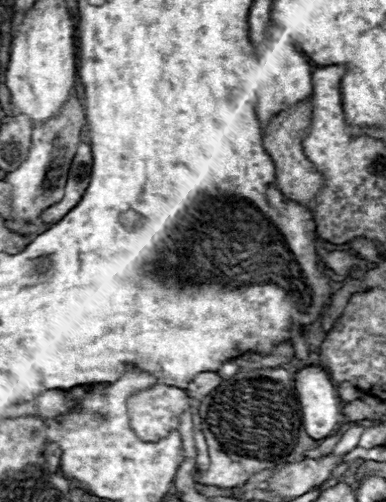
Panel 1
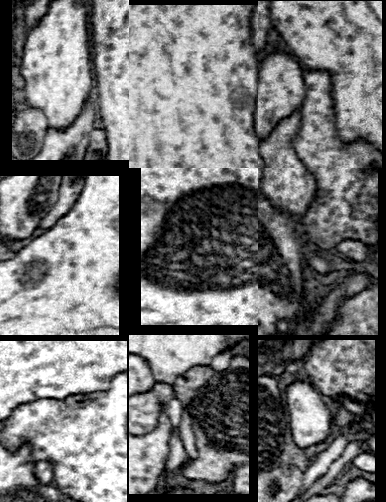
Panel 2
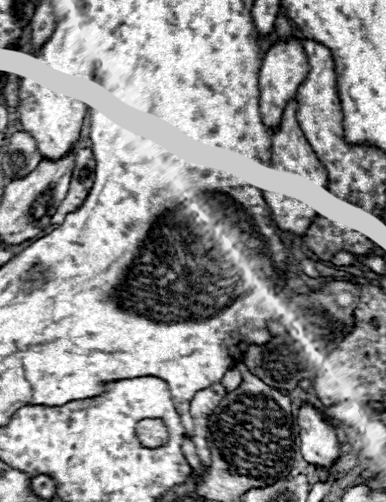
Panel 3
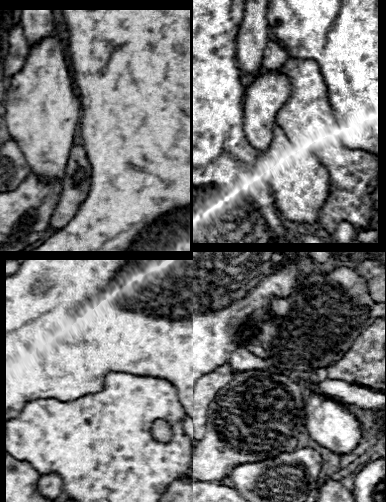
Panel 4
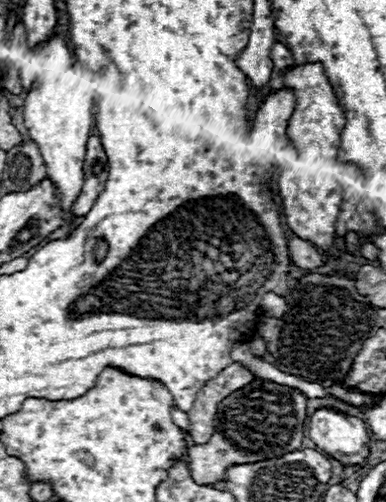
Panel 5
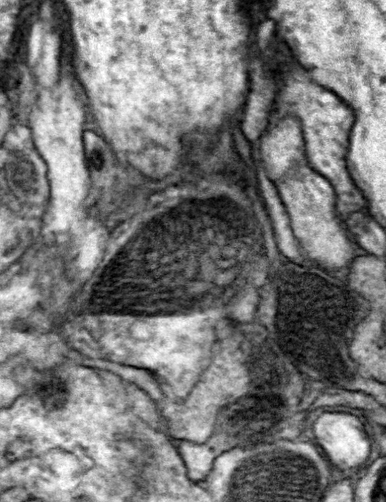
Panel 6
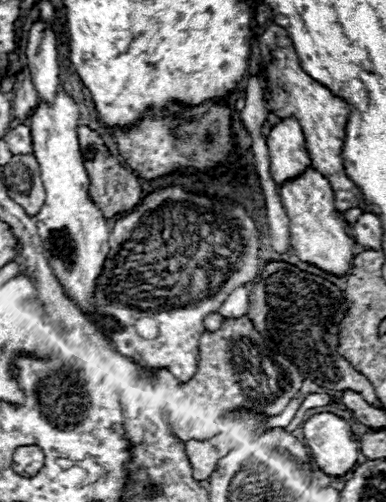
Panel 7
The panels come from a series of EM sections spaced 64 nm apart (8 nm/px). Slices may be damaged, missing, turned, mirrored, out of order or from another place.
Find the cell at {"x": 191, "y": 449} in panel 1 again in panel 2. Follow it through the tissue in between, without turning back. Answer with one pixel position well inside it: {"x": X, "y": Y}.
{"x": 175, "y": 409}

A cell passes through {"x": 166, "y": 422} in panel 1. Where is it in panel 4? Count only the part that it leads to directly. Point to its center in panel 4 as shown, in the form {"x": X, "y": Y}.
{"x": 162, "y": 432}

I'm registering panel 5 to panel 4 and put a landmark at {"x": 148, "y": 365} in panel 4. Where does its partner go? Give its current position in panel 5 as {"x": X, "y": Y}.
{"x": 144, "y": 363}

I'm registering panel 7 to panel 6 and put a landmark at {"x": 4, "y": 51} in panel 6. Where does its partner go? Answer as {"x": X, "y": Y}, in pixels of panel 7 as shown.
{"x": 4, "y": 42}

